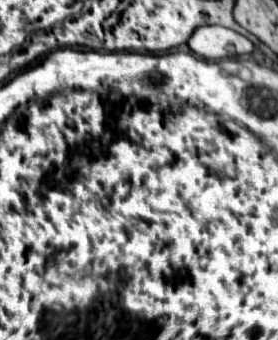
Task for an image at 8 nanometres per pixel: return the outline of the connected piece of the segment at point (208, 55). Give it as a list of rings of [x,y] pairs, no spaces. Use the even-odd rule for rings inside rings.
[[[202,25],[194,29],[186,45],[194,55],[208,61],[226,59],[226,57],[230,59],[230,57],[254,51],[254,45],[246,37],[226,27],[212,27],[212,25]]]

